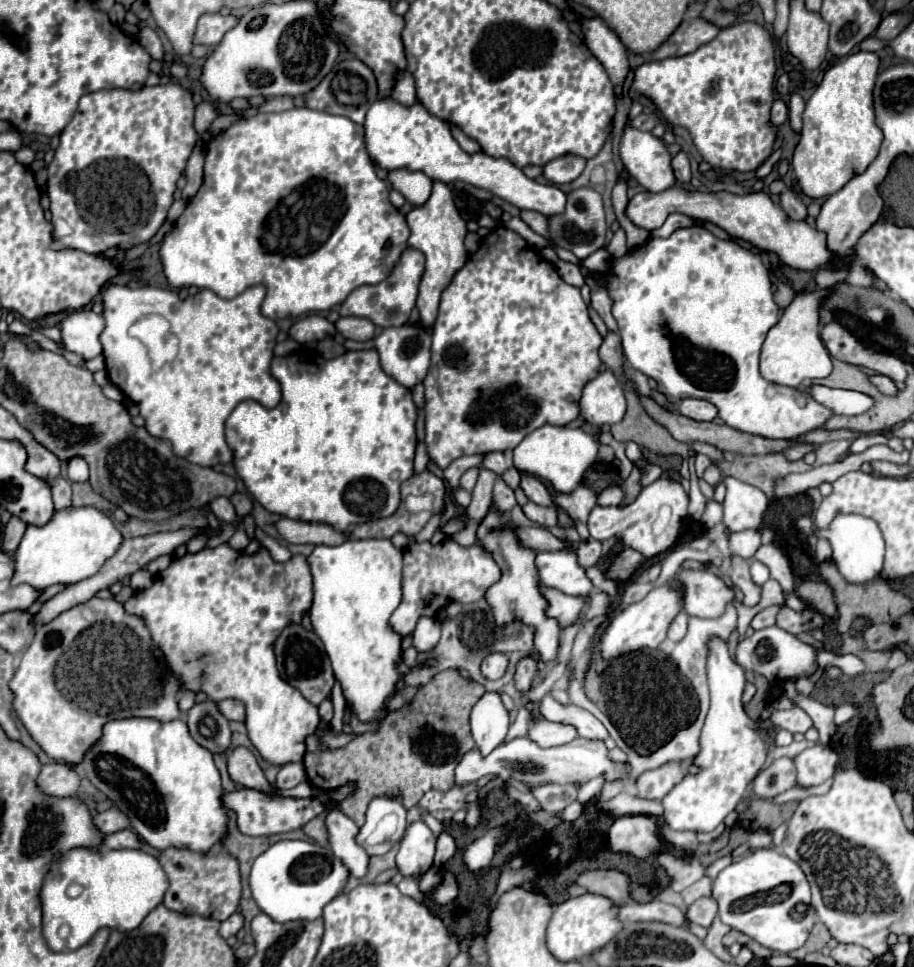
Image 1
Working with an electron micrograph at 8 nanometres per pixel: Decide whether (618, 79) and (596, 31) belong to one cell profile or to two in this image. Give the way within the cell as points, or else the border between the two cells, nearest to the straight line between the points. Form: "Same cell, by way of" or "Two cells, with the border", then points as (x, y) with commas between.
Same cell, by way of (617, 49)

